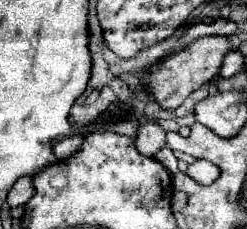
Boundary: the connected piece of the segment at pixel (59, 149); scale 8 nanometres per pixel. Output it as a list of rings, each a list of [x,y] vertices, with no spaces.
[[[74,134],[70,138],[64,138],[62,142],[58,142],[54,146],[54,154],[58,160],[66,160],[70,156],[74,156],[74,152],[78,152],[78,148],[82,148],[82,136],[80,134]]]

